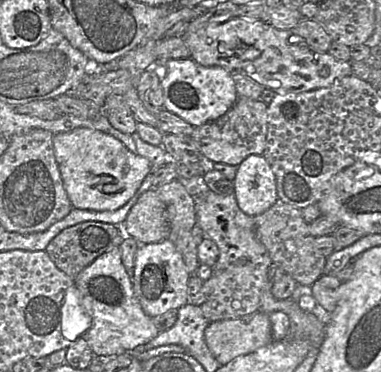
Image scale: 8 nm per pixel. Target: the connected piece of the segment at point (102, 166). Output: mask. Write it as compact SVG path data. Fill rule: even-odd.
M75 128L53 134L53 148L66 194L75 209L114 211L124 206L140 188L151 172L151 163L145 157L132 152L115 137L90 128Z

